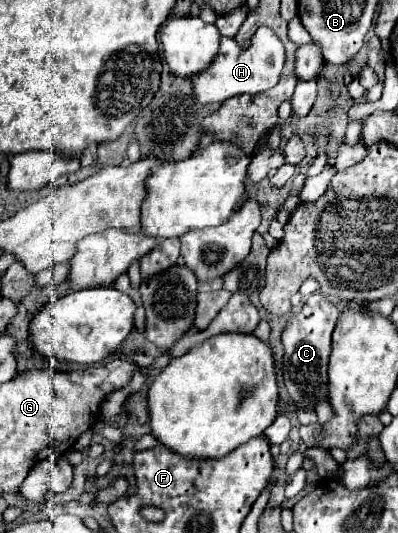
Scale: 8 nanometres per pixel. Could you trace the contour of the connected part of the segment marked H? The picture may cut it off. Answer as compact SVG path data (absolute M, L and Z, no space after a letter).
M260 28L252 38L250 48L246 50L240 48L234 38L220 38L220 52L216 54L216 60L204 72L198 72L194 78L190 78L192 94L202 104L224 102L238 94L258 94L272 88L278 82L282 68L284 46L270 28Z

